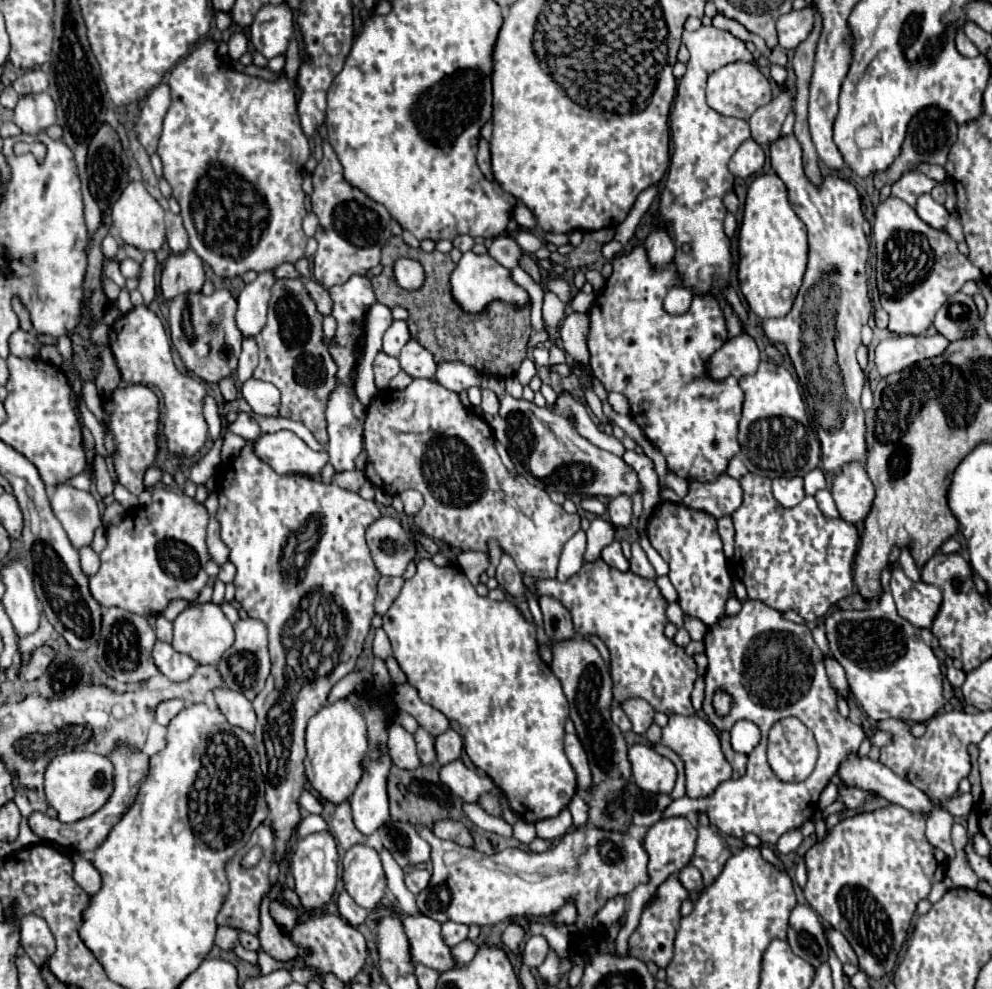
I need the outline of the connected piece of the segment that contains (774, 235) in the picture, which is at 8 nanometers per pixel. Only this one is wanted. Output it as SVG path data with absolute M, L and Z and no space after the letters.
M774 173L756 177L748 189L738 231L738 285L748 307L760 319L784 317L792 309L802 285L806 261L806 227L788 203L784 183Z

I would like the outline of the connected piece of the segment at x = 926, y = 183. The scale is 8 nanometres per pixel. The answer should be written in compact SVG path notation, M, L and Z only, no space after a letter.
M904 173L894 185L892 185L892 195L906 201L908 205L916 205L916 199L922 195L922 193L930 193L934 185L943 185L930 179L928 175L924 173Z

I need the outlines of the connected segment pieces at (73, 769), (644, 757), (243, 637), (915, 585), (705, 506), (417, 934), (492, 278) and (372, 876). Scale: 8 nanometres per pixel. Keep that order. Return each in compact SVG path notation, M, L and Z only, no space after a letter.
M88 751L58 755L46 767L44 793L50 807L58 811L58 819L62 823L74 823L78 819L84 819L96 813L112 795L112 763L104 755Z
M634 745L628 751L634 783L650 793L670 795L676 783L676 767L670 759L654 753L650 745Z
M240 619L234 623L236 641L222 655L218 663L218 671L226 683L226 687L244 693L250 701L262 691L266 677L270 675L270 655L268 655L268 631L260 619Z
M892 569L890 591L898 607L898 615L920 629L930 629L942 603L938 587L924 581L910 581L902 569Z
M724 473L712 483L690 483L684 505L708 511L712 517L720 519L724 515L732 515L742 505L742 489L734 477Z
M402 915L402 923L410 939L412 963L422 963L436 971L450 971L456 967L454 957L450 955L452 949L446 947L442 939L438 921L424 915L416 917Z
M472 251L464 253L460 263L456 265L456 269L450 275L450 287L452 287L452 295L454 301L462 307L462 311L466 313L482 313L484 307L494 301L508 301L508 303L518 303L524 305L528 303L528 293L518 287L512 279L510 279L510 271L506 267L502 267L500 263L496 263L490 255L476 255Z
M354 845L342 859L342 881L346 893L360 907L372 911L380 905L386 889L386 877L382 875L382 863L376 849L368 845Z

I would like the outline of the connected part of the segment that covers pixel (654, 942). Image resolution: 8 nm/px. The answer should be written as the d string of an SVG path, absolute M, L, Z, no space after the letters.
M676 877L666 879L654 893L654 903L646 905L640 917L640 925L628 939L628 957L634 955L636 959L642 959L644 963L656 963L660 969L666 969L672 959L674 949L674 937L680 927L680 905L688 899L688 891L678 883Z

